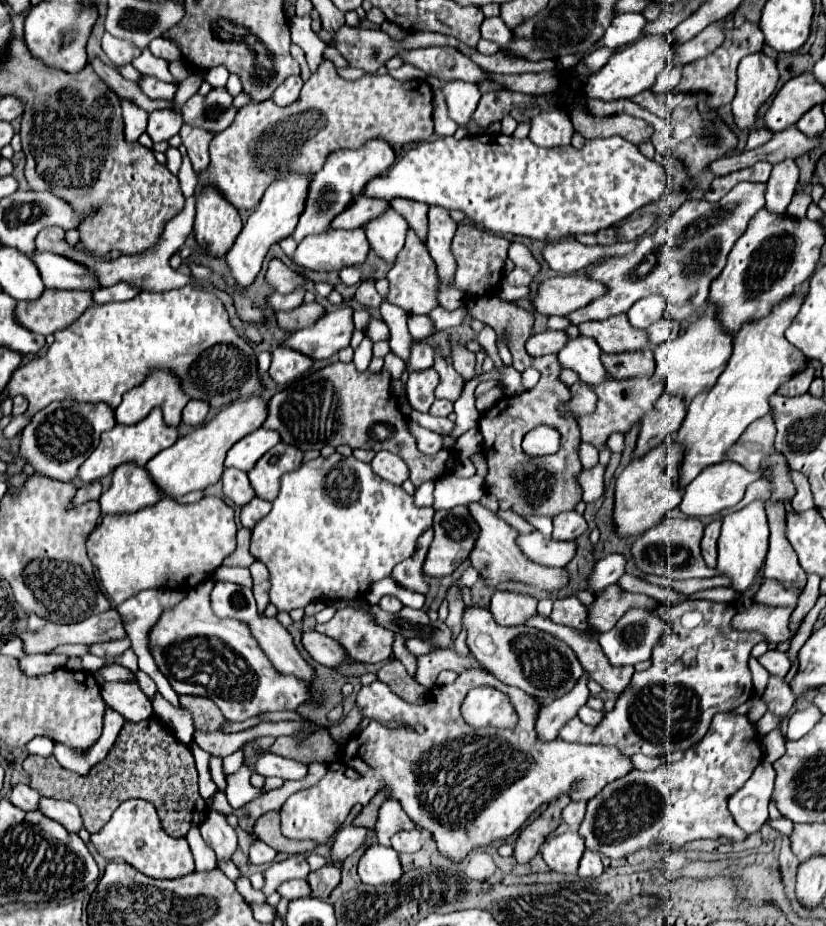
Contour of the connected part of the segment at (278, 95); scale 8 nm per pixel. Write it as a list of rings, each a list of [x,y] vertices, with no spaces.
[[[294,75],[294,77],[288,77],[274,93],[272,93],[272,101],[276,105],[290,105],[292,101],[298,99],[298,93],[302,89],[304,81],[300,75]]]

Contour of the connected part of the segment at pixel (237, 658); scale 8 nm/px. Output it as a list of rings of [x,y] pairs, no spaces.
[[[204,581],[176,607],[162,613],[150,631],[150,649],[172,689],[212,699],[228,721],[246,721],[260,711],[298,709],[310,695],[306,683],[278,673],[240,621],[216,619],[210,609],[212,581]]]

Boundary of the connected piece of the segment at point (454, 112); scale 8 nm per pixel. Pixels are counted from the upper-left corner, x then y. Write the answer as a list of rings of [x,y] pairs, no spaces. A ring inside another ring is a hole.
[[[448,81],[448,83],[444,83],[444,87],[440,91],[444,93],[444,101],[448,105],[448,115],[460,127],[466,127],[470,135],[482,133],[482,129],[478,129],[476,125],[470,123],[470,115],[474,113],[476,105],[480,101],[480,95],[482,95],[478,85],[470,85],[464,81]]]

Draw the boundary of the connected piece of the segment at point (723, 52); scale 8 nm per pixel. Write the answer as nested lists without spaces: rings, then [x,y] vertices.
[[[746,21],[742,27],[734,29],[734,31],[726,31],[726,39],[724,43],[714,51],[710,53],[708,57],[704,59],[698,59],[694,63],[690,63],[686,69],[684,69],[684,75],[682,75],[682,81],[678,83],[674,91],[706,91],[710,95],[710,107],[712,109],[720,109],[722,105],[730,103],[734,99],[734,93],[736,93],[736,67],[740,63],[742,57],[750,55],[750,53],[758,53],[758,49],[762,51],[762,45],[764,45],[764,37],[762,37],[762,31],[756,23],[750,23]]]

